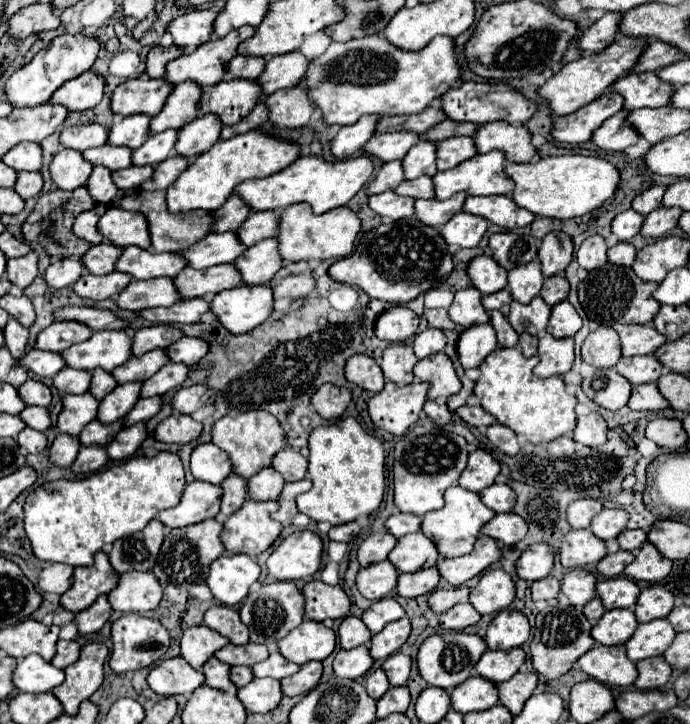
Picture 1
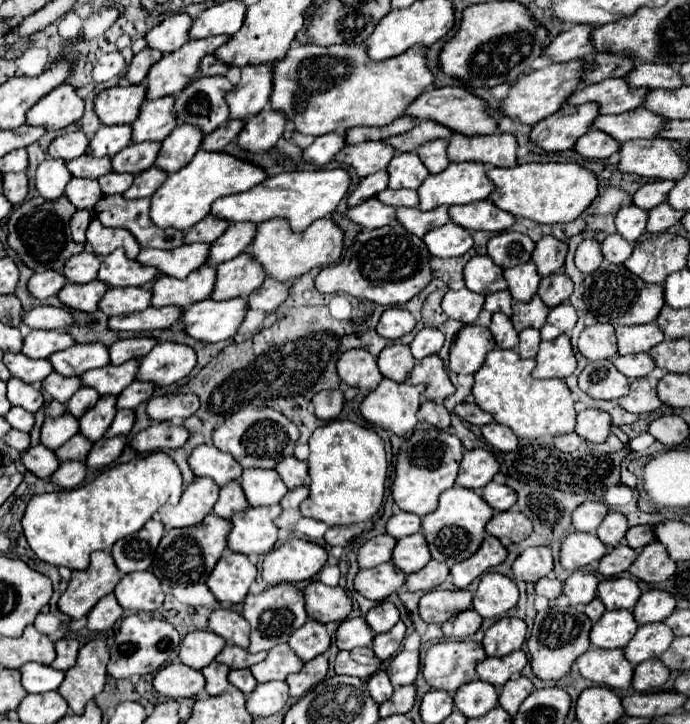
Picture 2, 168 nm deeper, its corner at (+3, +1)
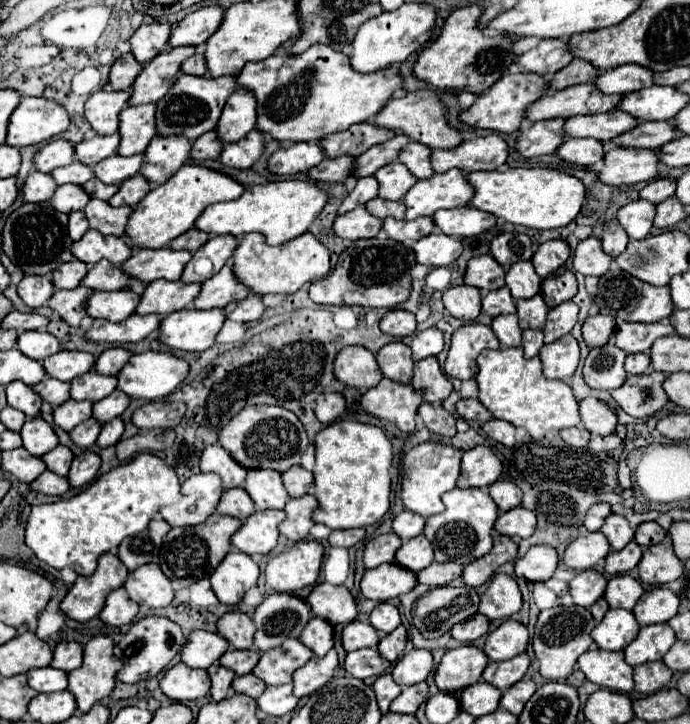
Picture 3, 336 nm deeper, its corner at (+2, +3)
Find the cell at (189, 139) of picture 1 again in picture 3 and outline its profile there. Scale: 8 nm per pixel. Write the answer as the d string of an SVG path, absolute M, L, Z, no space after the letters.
M155 137L145 151L141 175L151 183L161 185L189 161L189 153L191 141L187 137Z

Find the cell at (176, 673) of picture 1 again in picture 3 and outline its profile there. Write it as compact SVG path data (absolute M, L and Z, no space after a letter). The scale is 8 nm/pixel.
M185 663L171 667L161 679L161 691L173 701L199 699L209 693L209 675L205 669L193 669Z

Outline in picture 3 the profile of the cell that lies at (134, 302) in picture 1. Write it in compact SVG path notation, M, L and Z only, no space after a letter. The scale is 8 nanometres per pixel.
M131 289L109 291L109 293L93 293L87 301L87 313L93 319L107 319L113 323L125 321L131 313L135 313L141 295Z

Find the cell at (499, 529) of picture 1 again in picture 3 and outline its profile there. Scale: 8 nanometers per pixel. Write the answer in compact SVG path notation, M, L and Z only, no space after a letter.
M515 507L511 511L505 511L497 517L495 529L501 535L507 535L511 539L525 539L535 531L535 513L523 507Z

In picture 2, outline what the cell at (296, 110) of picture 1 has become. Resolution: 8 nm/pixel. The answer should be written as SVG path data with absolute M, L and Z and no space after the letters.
M264 109L260 115L246 121L238 135L238 147L248 153L266 153L280 139L284 125L284 115L274 115L272 109Z

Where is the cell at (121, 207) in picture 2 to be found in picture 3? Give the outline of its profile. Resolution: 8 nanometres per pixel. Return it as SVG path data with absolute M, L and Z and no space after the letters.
M91 199L85 207L89 227L101 231L103 235L115 235L115 237L125 237L125 225L129 221L129 213L133 213L133 207L111 207L107 201L97 199Z

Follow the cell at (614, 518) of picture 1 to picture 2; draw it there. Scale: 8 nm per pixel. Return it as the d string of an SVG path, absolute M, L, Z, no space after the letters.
M610 511L602 525L598 527L598 537L600 541L604 541L610 549L612 547L618 547L624 537L626 537L626 531L628 531L628 523L626 523L626 517L622 513L616 513L616 511Z

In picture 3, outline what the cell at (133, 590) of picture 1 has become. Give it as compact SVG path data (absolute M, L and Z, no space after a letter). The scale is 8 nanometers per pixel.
M153 563L141 565L129 573L125 589L133 601L147 607L167 607L175 595L169 579Z

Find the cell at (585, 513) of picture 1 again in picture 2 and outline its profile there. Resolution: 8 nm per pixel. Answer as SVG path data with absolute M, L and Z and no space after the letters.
M596 501L582 503L580 507L576 507L576 511L572 515L572 525L576 527L576 531L596 533L598 525L606 517L606 513L608 513L608 507L604 503L596 503Z

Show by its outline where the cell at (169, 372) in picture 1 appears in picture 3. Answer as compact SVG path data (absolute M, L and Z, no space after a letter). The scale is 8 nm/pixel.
M113 391L109 397L105 397L93 405L93 417L101 423L107 423L113 417L123 415L123 411L129 407L129 403L131 401L129 401L129 397L125 397L125 393Z

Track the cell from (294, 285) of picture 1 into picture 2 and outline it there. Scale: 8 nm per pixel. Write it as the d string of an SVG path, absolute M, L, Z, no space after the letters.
M264 279L262 287L248 295L248 309L260 309L264 313L272 313L280 303L288 297L288 287L282 283L272 283L272 279Z

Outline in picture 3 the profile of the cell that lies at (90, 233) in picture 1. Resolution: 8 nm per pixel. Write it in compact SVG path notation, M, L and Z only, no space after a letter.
M83 211L69 213L69 235L71 235L73 241L79 241L87 229L89 229L89 223L85 221L85 213Z

